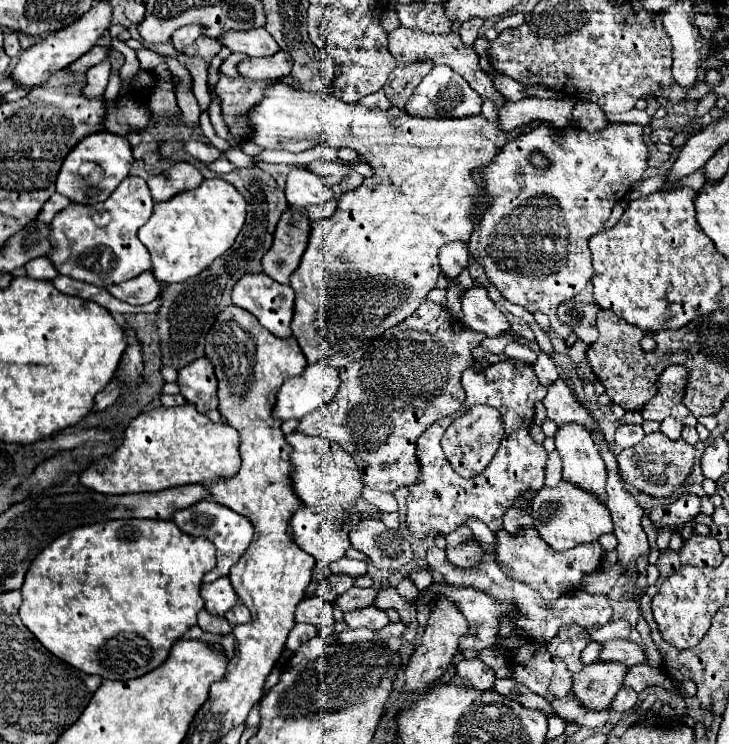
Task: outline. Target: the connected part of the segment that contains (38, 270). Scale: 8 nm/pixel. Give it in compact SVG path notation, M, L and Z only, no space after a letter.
M38 257L34 261L28 261L24 265L24 269L34 279L54 279L54 277L58 277L58 271L54 269L50 259L46 259L46 257Z

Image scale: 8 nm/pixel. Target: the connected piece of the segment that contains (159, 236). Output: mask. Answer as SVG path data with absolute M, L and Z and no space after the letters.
M206 179L200 187L176 195L176 199L168 199L168 203L156 203L154 213L148 219L146 225L140 227L138 235L140 241L146 245L150 257L152 257L152 273L158 281L164 283L182 283L190 277L196 277L202 273L210 263L220 257L226 249L230 249L244 227L246 221L246 201L244 197L226 181L222 179Z

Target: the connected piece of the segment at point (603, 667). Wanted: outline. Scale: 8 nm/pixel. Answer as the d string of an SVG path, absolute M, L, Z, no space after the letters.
M592 663L574 675L574 697L592 711L604 711L610 707L614 695L622 689L626 667L620 663Z

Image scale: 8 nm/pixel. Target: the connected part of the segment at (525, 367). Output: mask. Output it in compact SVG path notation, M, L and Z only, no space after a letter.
M504 359L482 371L466 369L462 373L462 387L466 391L464 409L470 409L474 403L486 403L490 407L496 407L504 419L506 435L485 470L485 475L481 473L474 479L462 479L444 459L440 439L450 425L450 417L432 423L418 437L416 459L420 465L420 477L414 485L408 487L406 497L406 525L416 539L426 539L432 533L448 535L456 527L464 525L468 519L480 519L490 527L490 531L498 533L502 529L502 517L506 509L514 503L520 503L520 497L524 495L528 497L528 501L532 501L536 493L544 487L544 467L548 453L542 445L532 441L528 431L534 419L534 405L544 399L546 387L540 385L532 365L520 359Z

